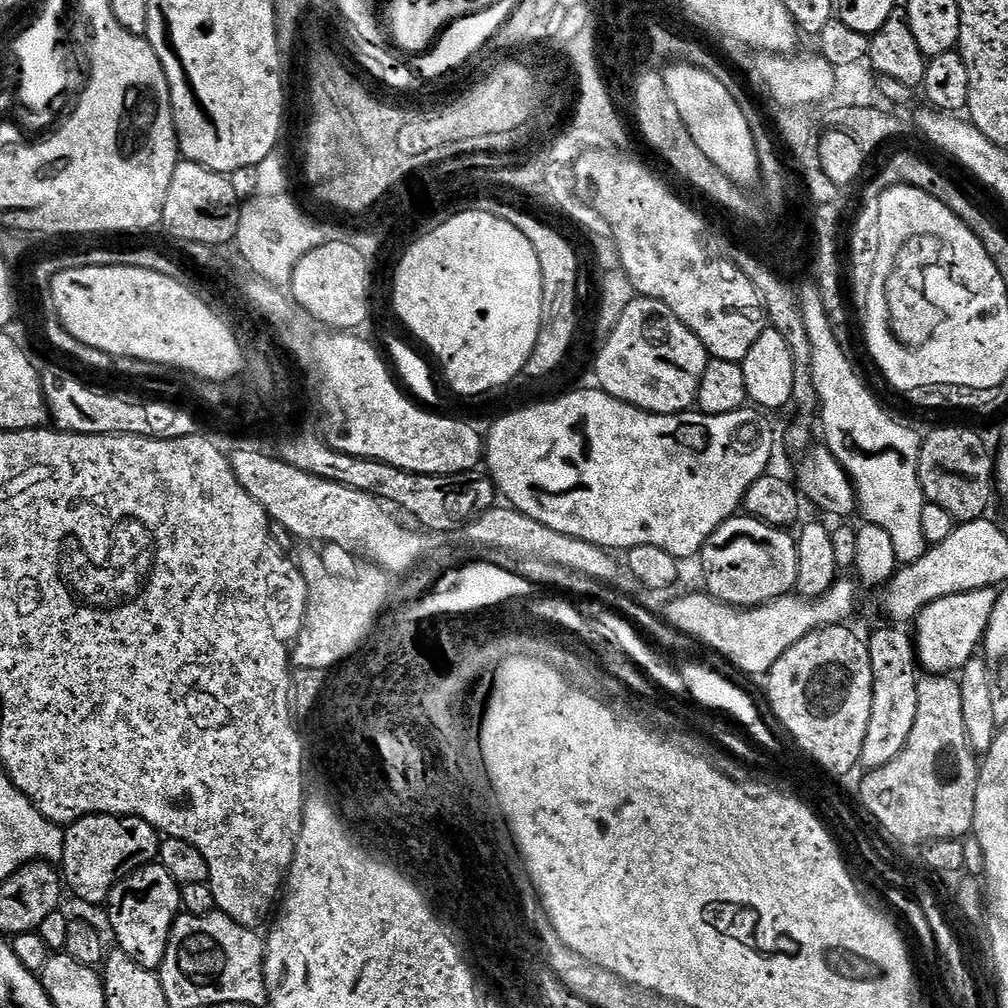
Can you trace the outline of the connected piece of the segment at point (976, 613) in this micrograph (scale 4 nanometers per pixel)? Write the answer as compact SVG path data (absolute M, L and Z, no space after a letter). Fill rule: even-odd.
M983 588L938 598L924 607L914 621L916 658L921 669L928 674L956 674L963 670L981 647L997 597L996 588Z

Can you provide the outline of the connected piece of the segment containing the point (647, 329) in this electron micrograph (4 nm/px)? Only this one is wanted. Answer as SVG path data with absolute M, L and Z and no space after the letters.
M636 298L626 307L622 318L614 326L614 334L603 341L604 349L596 356L594 369L601 383L601 392L610 394L622 402L643 412L653 412L663 416L676 416L687 412L696 404L696 395L702 386L702 376L706 374L706 366L710 359L702 342L689 328L666 306L657 300Z

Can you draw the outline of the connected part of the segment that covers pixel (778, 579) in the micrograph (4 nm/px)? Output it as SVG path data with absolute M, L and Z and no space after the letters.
M747 514L731 516L698 553L704 567L704 584L709 596L736 608L757 608L795 589L798 578L797 537L791 531L775 528Z

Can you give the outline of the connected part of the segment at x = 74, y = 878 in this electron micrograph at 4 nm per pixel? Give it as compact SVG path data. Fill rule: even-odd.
M83 816L64 828L63 883L78 899L103 905L119 880L157 859L161 839L161 833L137 816Z

